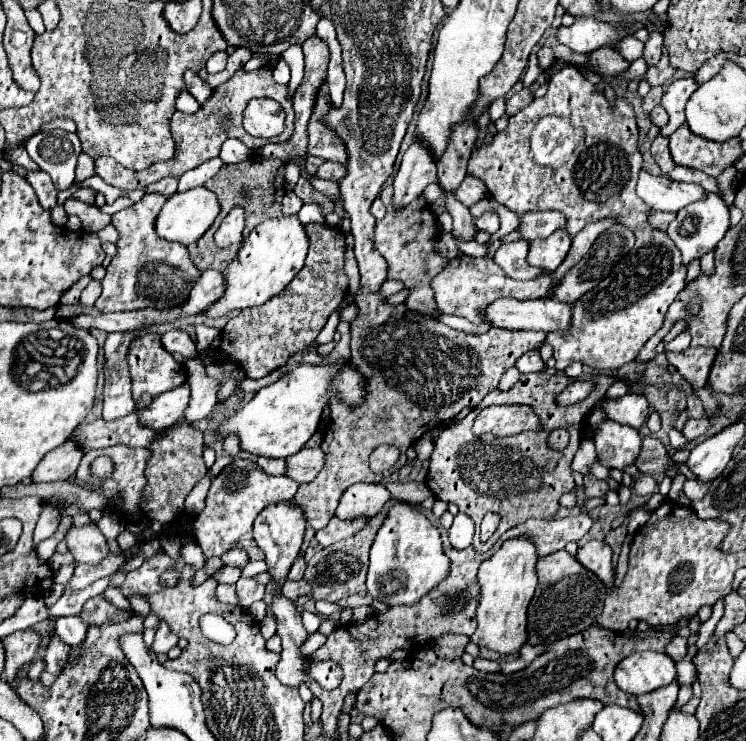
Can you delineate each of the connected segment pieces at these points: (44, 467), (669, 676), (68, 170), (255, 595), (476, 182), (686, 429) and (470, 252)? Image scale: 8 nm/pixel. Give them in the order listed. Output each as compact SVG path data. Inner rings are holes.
M69 438L65 444L55 448L39 462L39 468L35 468L33 472L33 482L69 480L71 476L75 476L81 458L83 458L83 448L79 446L79 442Z
M635 652L619 662L615 668L615 682L621 690L635 696L653 692L675 680L675 662L663 652Z
M65 130L37 132L25 144L29 156L53 178L55 188L69 190L75 182L75 164L81 154L79 136Z
M239 578L235 586L237 586L237 596L239 596L239 606L243 610L247 610L253 602L262 600L265 594L265 586L253 578Z
M467 176L467 178L461 182L461 186L457 188L455 196L457 196L467 208L471 208L473 204L477 204L479 200L483 200L483 198L487 196L487 186L483 184L483 180L479 180L479 178L475 178L475 176Z
M701 418L701 420L687 420L681 432L683 432L683 436L685 436L687 440L695 440L695 438L699 438L699 436L707 430L707 426L709 426L707 418Z
M457 238L456 245L465 255L472 257L485 257L488 252L486 244L480 244L476 241L465 242Z

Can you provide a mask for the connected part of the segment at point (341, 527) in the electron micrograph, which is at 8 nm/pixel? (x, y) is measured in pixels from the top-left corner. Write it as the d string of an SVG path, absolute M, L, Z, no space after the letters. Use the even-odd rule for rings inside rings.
M333 516L331 522L327 524L327 528L323 528L323 530L319 530L315 534L317 542L321 546L331 546L331 544L335 544L335 542L339 542L343 538L349 538L355 532L359 532L359 528L367 526L367 520L369 518L365 518L365 516L359 516L355 520L339 520L337 516Z

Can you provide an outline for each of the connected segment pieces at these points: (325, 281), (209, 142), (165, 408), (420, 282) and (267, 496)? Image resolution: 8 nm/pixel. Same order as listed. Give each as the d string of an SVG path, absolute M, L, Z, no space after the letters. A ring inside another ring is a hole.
M309 224L307 234L311 246L301 272L279 296L273 296L261 306L245 308L239 316L229 318L217 362L235 356L249 378L263 378L285 366L297 350L303 350L317 340L329 314L343 302L343 296L347 296L347 274L343 272L345 234L341 228L323 224Z
M263 66L263 68L257 68L257 70L253 70L253 72L245 72L245 70L241 68L241 70L237 70L225 84L213 88L211 96L205 100L205 104L201 104L199 112L195 112L195 114L183 114L183 112L177 110L177 112L173 114L173 118L171 118L171 136L173 136L173 140L175 140L175 156L173 156L171 160L157 162L157 164L153 164L151 168L145 168L145 170L141 170L141 172L135 172L135 170L123 168L121 164L117 164L117 162L111 160L111 158L95 158L97 176L101 176L107 184L111 184L111 186L115 186L115 188L119 188L119 190L123 190L123 192L131 192L131 190L145 188L145 186L149 186L149 184L153 184L153 182L159 182L159 180L167 178L167 176L179 178L179 176L183 176L187 170L197 168L199 164L203 164L203 162L207 162L207 160L219 156L219 148L221 148L221 144L223 144L227 138L239 138L239 140L241 140L247 148L251 148L251 150L257 150L257 148L261 148L261 146L265 146L265 144L269 144L269 142L285 142L285 140L291 136L291 132L293 132L293 116L295 116L295 114L293 114L293 104L291 104L291 100L289 100L289 86L287 86L287 84L285 84L285 86L275 84L275 80L273 80L273 76L271 76L271 66ZM251 98L273 98L273 100L277 100L277 102L283 102L283 110L285 110L285 114L287 114L287 122L285 122L287 126L285 126L285 130L283 130L279 136L269 138L269 140L263 140L263 138L253 138L253 136L249 136L249 134L245 132L245 128L243 128L243 114L241 114L241 112L245 110L245 106L247 106L247 102L249 102ZM223 114L229 114L229 116L233 118L233 124L231 124L229 130L225 130L225 132L217 128L217 122L219 122L219 118L221 118Z
M181 384L171 392L163 392L153 400L147 410L137 410L141 422L149 428L167 428L183 418L183 412L189 406L189 384Z
M388 185L382 191L388 193L387 216L377 222L375 230L375 248L387 262L387 278L403 282L409 296L405 298L407 310L431 316L435 320L441 318L441 312L435 304L435 296L431 292L431 280L447 266L447 258L435 252L435 242L439 240L439 228L437 228L437 216L429 208L425 196L415 198L407 208L395 208L392 203L393 187Z
M241 458L241 460L233 460L229 466L223 468L223 472L219 476L213 478L209 494L207 494L207 502L205 502L205 510L203 514L195 514L195 516L187 516L187 518L177 518L171 528L175 532L185 532L189 534L199 546L201 550L205 550L207 558L213 556L223 556L227 550L233 548L243 548L249 558L253 560L263 560L263 550L255 544L253 536L251 536L251 524L255 522L255 518L259 516L259 512L275 502L287 502L295 496L299 484L291 478L287 478L285 474L273 476L261 470L261 466L253 460Z

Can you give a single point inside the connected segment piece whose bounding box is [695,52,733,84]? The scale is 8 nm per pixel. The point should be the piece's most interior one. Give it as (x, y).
(712, 66)

